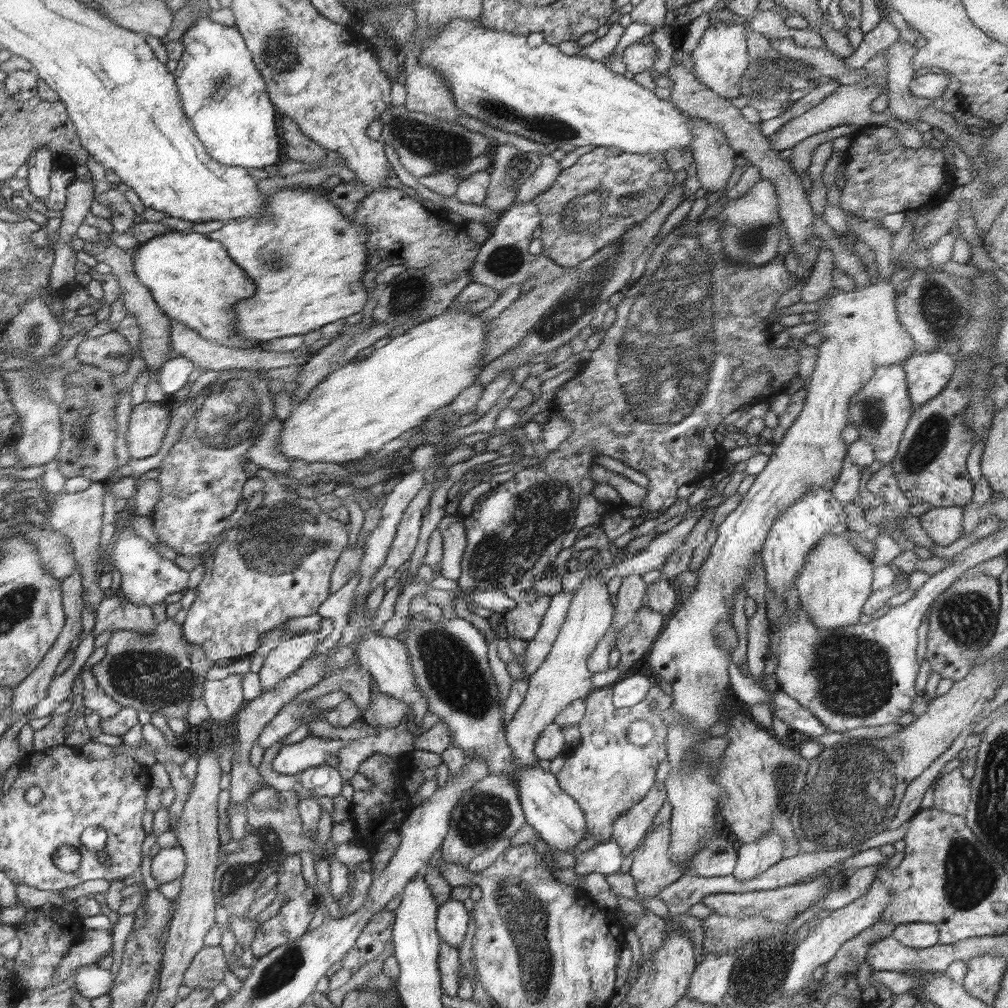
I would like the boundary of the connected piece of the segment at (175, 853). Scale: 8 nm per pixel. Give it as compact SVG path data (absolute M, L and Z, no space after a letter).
M179 844L161 848L151 860L152 876L161 885L180 878L185 871L186 860L185 852Z

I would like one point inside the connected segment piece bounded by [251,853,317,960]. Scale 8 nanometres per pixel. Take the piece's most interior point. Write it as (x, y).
(292, 921)

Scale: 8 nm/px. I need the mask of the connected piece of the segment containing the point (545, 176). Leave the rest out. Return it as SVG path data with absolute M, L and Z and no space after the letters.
M546 155L541 158L541 163L533 171L532 176L522 184L516 195L515 204L530 202L545 190L548 190L561 173L559 161Z

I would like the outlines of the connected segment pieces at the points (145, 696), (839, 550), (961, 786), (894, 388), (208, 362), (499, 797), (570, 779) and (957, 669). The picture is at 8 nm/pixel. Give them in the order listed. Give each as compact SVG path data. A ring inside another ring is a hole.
M166 617L164 621L158 621L149 635L141 635L132 629L120 629L111 631L111 637L107 641L106 655L91 669L96 678L98 687L104 693L114 699L122 707L136 709L137 712L146 710L150 715L160 713L167 720L177 718L185 720L192 700L202 699L202 689L206 682L208 670L216 661L210 660L205 655L205 650L185 639L183 624L175 622L173 617Z
M848 530L843 532L843 534L828 534L825 536L819 546L809 552L805 567L801 570L795 583L801 608L807 610L811 620L813 620L813 624L818 628L834 629L851 626L851 624L859 624L863 606L870 596L874 594L872 590L874 574L872 561L854 549L852 543L846 537L847 533Z
M959 767L941 777L932 793L934 809L964 816L968 805L972 801L971 780L962 775Z
M903 363L880 366L863 390L851 399L852 424L858 426L859 436L874 446L875 458L881 460L883 466L897 455L904 429L912 414L907 381Z
M171 320L171 347L176 350L178 356L189 358L202 371L215 370L222 372L232 370L233 368L270 370L270 368L284 368L284 366L303 364L312 356L310 355L310 350L308 350L309 346L306 346L304 343L300 348L296 348L292 352L272 352L268 350L267 344L258 344L258 346L250 347L250 349L216 345L214 341L202 339L196 333L196 330L188 328L177 320Z
M492 773L467 790L461 802L452 811L451 829L443 843L441 860L468 866L479 854L487 851L501 840L514 837L526 820L520 800L520 792L512 775Z
M653 681L653 686L648 692L648 696L639 704L631 708L617 708L613 700L613 691L608 688L598 688L583 699L586 706L586 713L584 719L578 723L580 730L580 745L574 748L572 756L566 759L562 770L555 774L558 778L559 784L563 787L564 792L569 793L574 797L587 818L587 832L586 837L591 834L594 838L598 838L600 842L606 842L614 835L615 821L624 815L624 812L630 810L635 804L638 804L642 799L650 794L650 790L655 786L655 778L657 777L657 770L660 764L664 763L667 758L665 738L668 735L668 727L660 715L654 713L653 708L662 710L670 709L673 704L671 696L668 696L660 686ZM644 720L652 725L656 735L654 740L646 746L634 746L627 742L626 731L628 727L635 721Z
M986 574L960 577L936 598L931 605L932 612L928 617L928 640L925 654L926 660L931 662L932 672L936 671L941 678L948 678L954 682L968 675L971 666L977 663L980 655L983 654L983 648L994 636L999 615L999 600L999 580Z

